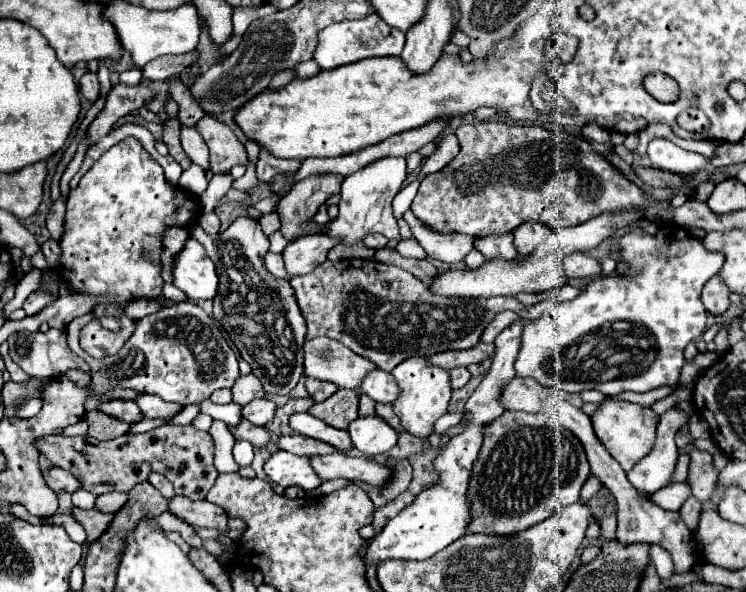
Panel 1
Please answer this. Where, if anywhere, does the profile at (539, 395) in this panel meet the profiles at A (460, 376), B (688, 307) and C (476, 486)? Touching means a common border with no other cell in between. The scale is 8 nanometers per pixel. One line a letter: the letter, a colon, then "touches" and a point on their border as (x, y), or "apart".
A: apart
B: touches (535, 380)
C: touches (524, 410)

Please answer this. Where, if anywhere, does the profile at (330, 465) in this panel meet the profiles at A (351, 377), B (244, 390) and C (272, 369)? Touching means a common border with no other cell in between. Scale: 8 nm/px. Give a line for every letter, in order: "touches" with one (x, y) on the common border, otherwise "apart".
A: apart
B: apart
C: apart

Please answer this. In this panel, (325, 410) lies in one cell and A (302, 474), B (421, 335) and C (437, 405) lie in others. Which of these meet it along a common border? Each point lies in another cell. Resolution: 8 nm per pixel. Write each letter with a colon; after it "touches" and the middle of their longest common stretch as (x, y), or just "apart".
A: apart
B: apart
C: apart

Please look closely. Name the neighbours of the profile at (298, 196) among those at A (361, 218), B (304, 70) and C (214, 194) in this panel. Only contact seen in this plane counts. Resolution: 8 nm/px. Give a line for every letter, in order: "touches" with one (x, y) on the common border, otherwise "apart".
A: touches (341, 184)
B: apart
C: apart

